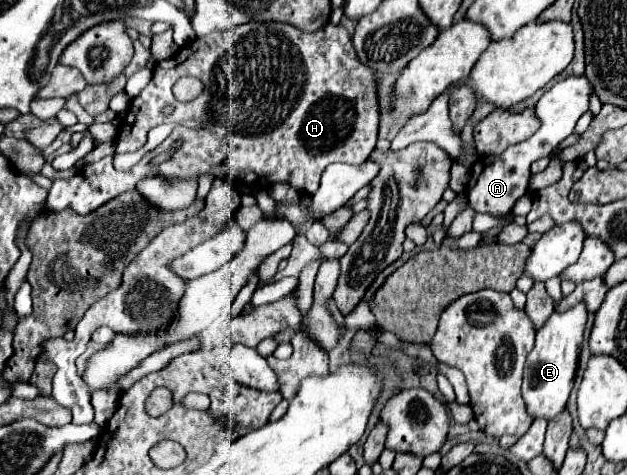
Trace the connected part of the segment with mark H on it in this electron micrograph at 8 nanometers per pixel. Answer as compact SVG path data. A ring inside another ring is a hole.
M252 21L252 23L244 23L244 25L240 25L240 27L234 27L234 29L226 31L226 33L214 33L212 43L208 43L208 41L194 41L194 43L182 47L172 59L162 61L162 63L156 63L156 65L154 65L154 77L152 77L152 81L142 89L142 93L140 93L138 97L132 99L130 109L128 109L126 117L124 117L122 123L120 123L120 131L118 131L118 139L116 139L116 153L130 153L130 151L140 149L140 147L146 143L146 133L148 133L152 127L160 125L160 123L166 123L166 121L188 121L188 119L196 119L196 121L204 123L204 129L202 129L202 131L192 131L192 129L186 129L186 127L176 127L176 129L172 131L172 135L170 135L156 151L148 153L140 163L136 163L134 169L132 169L130 173L116 173L116 169L112 167L112 155L108 155L108 157L104 157L102 161L98 161L98 163L86 165L86 167L78 173L78 179L54 179L54 183L52 183L52 187L50 187L50 193L48 193L48 199L46 199L46 209L48 209L48 211L72 209L72 211L78 213L78 215L88 215L88 213L96 211L100 205L104 205L104 203L108 203L110 199L114 199L116 195L134 189L136 183L138 183L140 179L144 179L144 177L154 177L154 175L162 175L162 177L198 177L198 175L204 175L204 173L210 173L210 171L212 171L214 177L226 177L226 175L238 177L238 175L240 175L240 179L246 181L246 183L248 183L248 171L250 171L250 173L254 175L250 183L260 185L260 187L264 187L264 189L268 189L268 187L274 185L274 183L286 181L286 183L290 183L296 191L312 195L312 193L318 189L322 171L324 171L330 163L352 163L352 165L356 165L356 163L364 163L364 159L368 159L368 155L372 153L372 149L374 149L374 145L376 145L376 139L378 139L378 125L380 125L378 77L376 77L376 73L374 73L370 67L366 67L366 65L362 65L362 63L358 61L356 51L354 51L354 47L352 47L352 39L350 39L348 31L346 31L342 25L332 25L332 23L328 23L326 27L322 27L322 29L314 31L314 33L304 33L304 31L300 31L300 29L292 27L292 25L284 25L284 23L274 23L274 21L270 21L270 23L256 23L256 21ZM182 75L194 75L194 77L198 77L198 79L204 83L204 91L202 91L194 101L190 101L190 103L178 103L178 101L174 99L174 95L172 95L172 85L174 85ZM164 105L174 105L174 107L176 107L176 111L174 111L172 117L162 117L160 111L164 109ZM176 139L182 139L182 141L184 141L184 143L176 149L176 153L174 153L168 161L162 161L160 165L152 165L152 159L154 159L156 155L160 155L160 153L166 153L166 151L170 149L170 145L172 145Z

